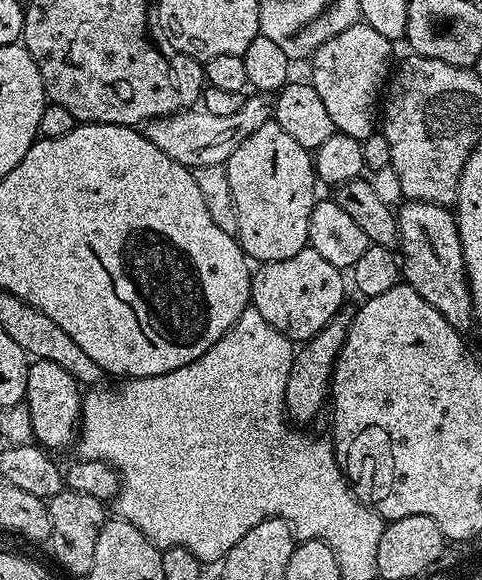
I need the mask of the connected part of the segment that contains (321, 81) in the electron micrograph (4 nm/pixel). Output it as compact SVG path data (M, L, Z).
M358 23L347 27L334 38L327 39L313 51L311 84L315 91L319 91L319 99L323 99L324 105L327 106L336 132L351 135L355 140L362 142L378 128L378 105L391 73L389 49L390 41L383 39L383 35L375 31L375 27Z

